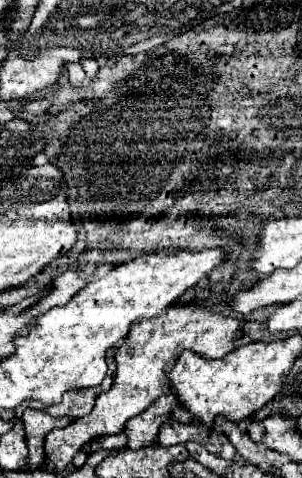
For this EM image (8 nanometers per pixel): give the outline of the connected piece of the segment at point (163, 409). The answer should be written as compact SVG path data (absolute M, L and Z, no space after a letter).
M172 393L158 397L146 411L140 415L128 419L126 423L126 435L128 435L128 447L140 449L154 443L158 429L168 421L180 421L188 423L188 411L184 411Z

